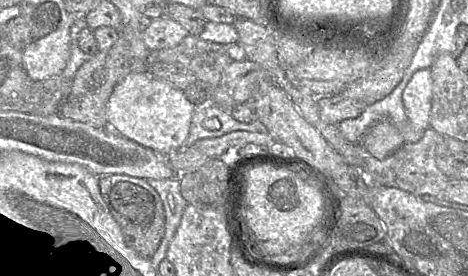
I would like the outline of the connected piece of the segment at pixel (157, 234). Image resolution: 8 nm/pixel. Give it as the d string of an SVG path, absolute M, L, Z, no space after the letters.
M109 174L99 178L101 195L114 219L121 226L125 242L140 257L151 259L165 230L164 206L158 192L143 178L123 174Z

